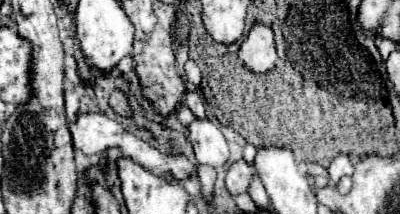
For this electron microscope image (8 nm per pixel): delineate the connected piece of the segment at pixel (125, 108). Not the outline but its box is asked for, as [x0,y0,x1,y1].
[109,91,132,117]

